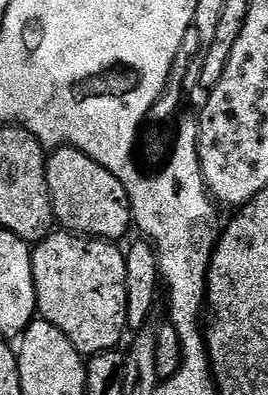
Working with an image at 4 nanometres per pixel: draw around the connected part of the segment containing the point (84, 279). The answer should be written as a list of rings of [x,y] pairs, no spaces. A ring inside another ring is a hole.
[[[55,229],[44,241],[33,244],[30,256],[37,314],[60,329],[83,357],[115,350],[122,339],[122,330],[128,327],[125,250],[108,239]]]

